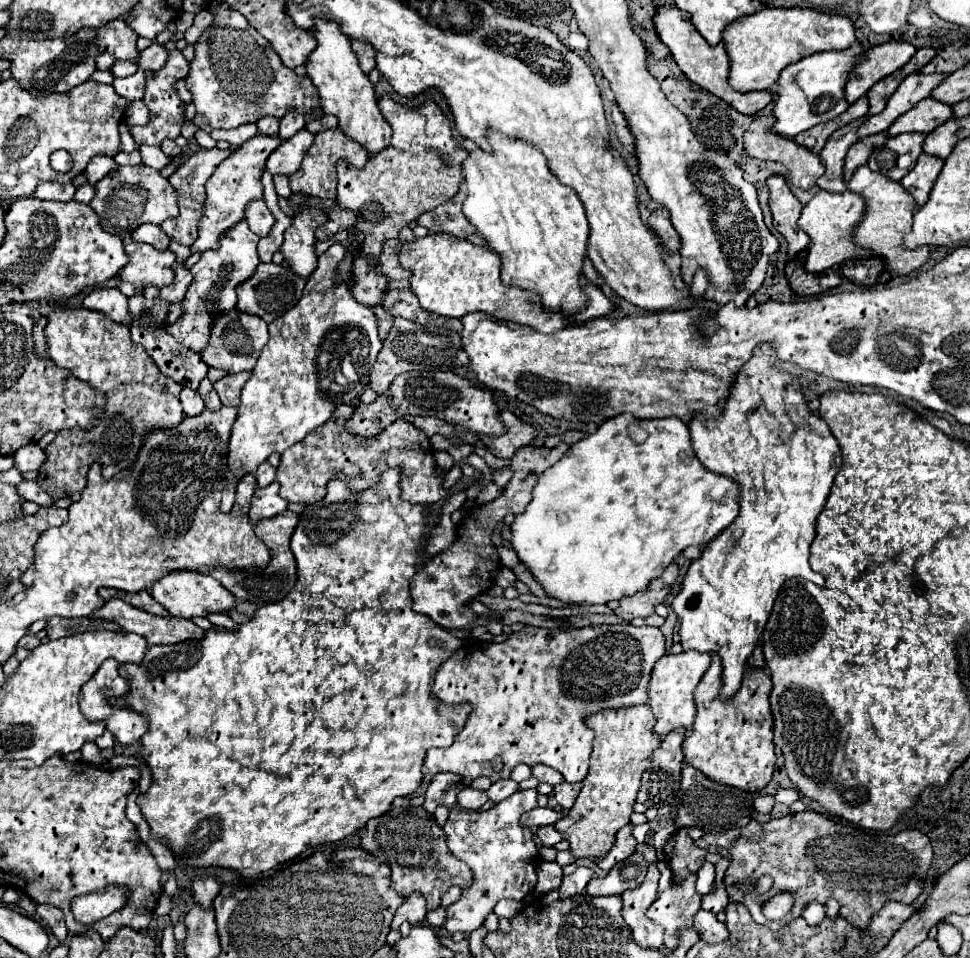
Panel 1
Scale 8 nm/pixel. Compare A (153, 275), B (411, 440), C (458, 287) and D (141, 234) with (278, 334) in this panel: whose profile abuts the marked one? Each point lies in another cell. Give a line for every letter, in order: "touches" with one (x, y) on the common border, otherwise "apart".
A: apart
B: touches (318, 427)
C: apart
D: apart

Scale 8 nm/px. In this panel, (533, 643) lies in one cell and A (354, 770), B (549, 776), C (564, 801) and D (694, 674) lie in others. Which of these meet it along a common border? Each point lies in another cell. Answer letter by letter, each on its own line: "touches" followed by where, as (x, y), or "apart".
A: touches (447, 704)
B: touches (550, 767)
C: touches (572, 782)
D: touches (650, 676)

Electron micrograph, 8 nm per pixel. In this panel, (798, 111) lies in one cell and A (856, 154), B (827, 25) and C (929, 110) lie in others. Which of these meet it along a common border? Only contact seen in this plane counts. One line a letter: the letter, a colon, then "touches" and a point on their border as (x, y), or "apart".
A: apart
B: touches (809, 55)
C: apart

